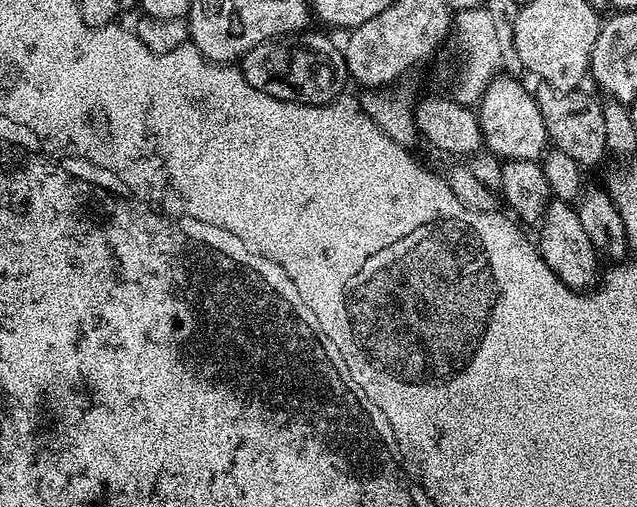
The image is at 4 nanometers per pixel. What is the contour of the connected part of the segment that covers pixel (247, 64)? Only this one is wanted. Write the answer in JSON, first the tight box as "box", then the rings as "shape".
{"box":[237,32,348,105],"shape":[[[311,32],[266,41],[249,50],[237,65],[245,83],[278,101],[302,105],[327,105],[334,101],[344,92],[343,84],[348,84],[347,62],[338,44],[335,46],[323,33]]]}

